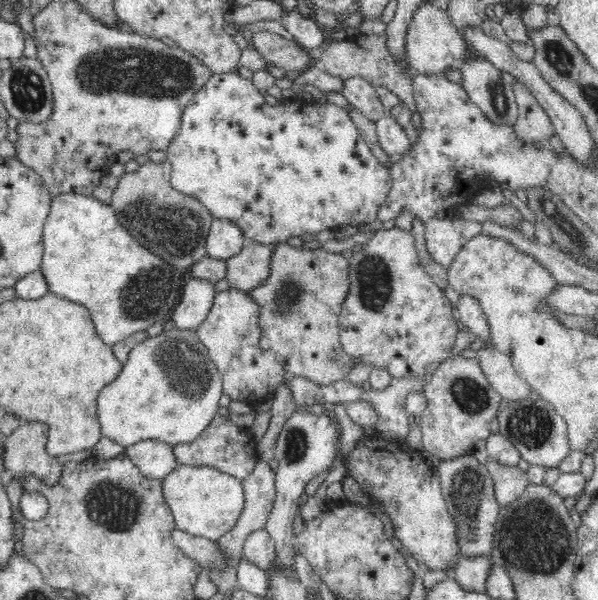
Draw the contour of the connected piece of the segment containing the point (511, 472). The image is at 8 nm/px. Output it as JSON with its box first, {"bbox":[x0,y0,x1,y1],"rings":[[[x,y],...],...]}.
{"bbox":[485,459,530,507],"rings":[[[488,459],[485,465],[487,473],[490,473],[494,480],[494,497],[500,507],[518,499],[530,484],[527,473],[519,466],[505,466],[494,459]]]}

